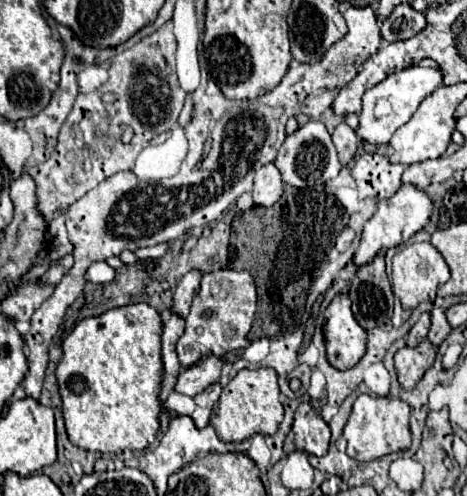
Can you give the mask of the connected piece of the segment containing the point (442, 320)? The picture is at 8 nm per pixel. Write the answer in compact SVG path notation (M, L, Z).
M433 309L431 311L431 321L433 323L431 323L431 329L429 329L429 341L439 347L451 331L451 325L447 323L447 317L445 317L445 309Z

